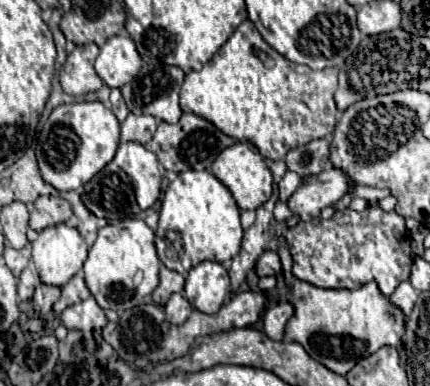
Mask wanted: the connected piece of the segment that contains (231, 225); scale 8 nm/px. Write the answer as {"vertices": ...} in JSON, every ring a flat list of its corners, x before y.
{"vertices":[[189,169,177,174,177,179,173,179,163,193,155,247,163,265,187,275,187,271,201,261,221,263,235,257,241,247,243,229,231,191,213,173]]}

